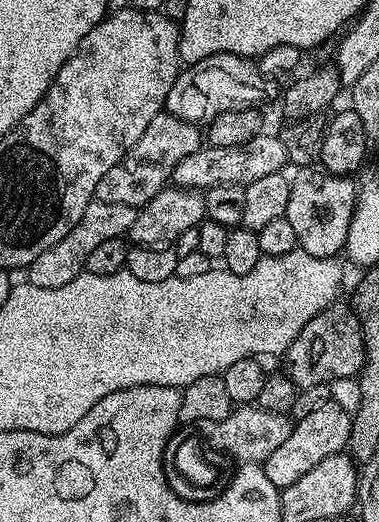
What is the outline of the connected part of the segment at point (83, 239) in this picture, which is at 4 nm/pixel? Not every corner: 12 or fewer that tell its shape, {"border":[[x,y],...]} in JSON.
{"border":[[89,202],[59,244],[35,256],[28,285],[63,288],[98,244],[124,239],[138,207]]}

